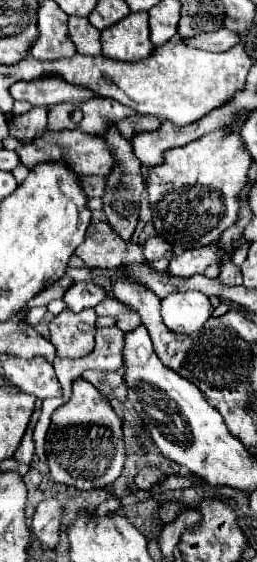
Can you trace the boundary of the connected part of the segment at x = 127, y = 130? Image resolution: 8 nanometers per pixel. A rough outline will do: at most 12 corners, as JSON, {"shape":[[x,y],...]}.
{"shape":[[129,117],[117,123],[131,143],[133,135],[159,127],[155,117]]}

